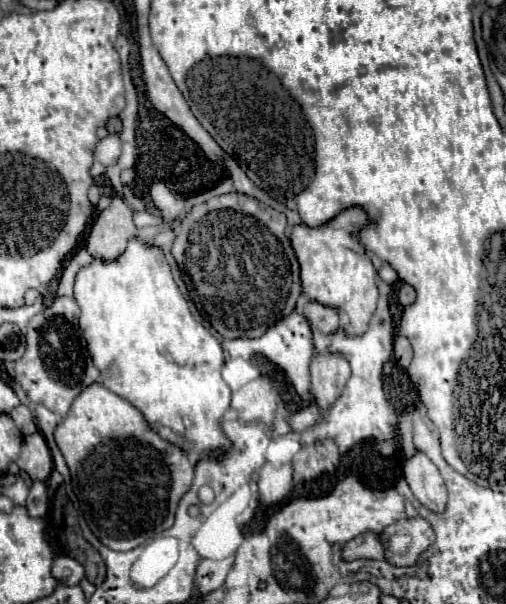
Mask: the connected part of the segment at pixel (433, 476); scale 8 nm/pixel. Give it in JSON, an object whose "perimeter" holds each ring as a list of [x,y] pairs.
{"perimeter":[[[416,452],[402,464],[406,482],[414,496],[432,512],[440,512],[446,506],[446,486],[440,472],[424,452]]]}

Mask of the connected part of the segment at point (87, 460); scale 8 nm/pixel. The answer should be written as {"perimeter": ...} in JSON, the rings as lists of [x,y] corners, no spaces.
{"perimeter":[[[104,384],[86,386],[86,388],[78,394],[78,398],[72,402],[68,416],[56,426],[54,438],[58,438],[58,448],[60,448],[62,456],[66,458],[66,464],[68,464],[68,468],[70,468],[70,472],[72,472],[72,488],[74,488],[78,500],[80,500],[80,508],[82,508],[82,512],[84,512],[84,518],[86,518],[88,526],[92,528],[92,532],[94,532],[94,534],[100,538],[100,542],[104,542],[108,548],[112,548],[112,550],[132,550],[132,548],[144,544],[146,540],[152,540],[158,532],[164,532],[164,530],[168,530],[168,528],[174,524],[176,506],[178,506],[180,498],[192,488],[194,466],[190,464],[188,454],[186,454],[182,448],[174,446],[172,442],[160,438],[160,436],[150,428],[150,424],[148,424],[148,420],[142,416],[142,412],[140,412],[136,406],[132,406],[128,400],[124,400],[124,398],[120,398],[118,394],[110,392]]]}

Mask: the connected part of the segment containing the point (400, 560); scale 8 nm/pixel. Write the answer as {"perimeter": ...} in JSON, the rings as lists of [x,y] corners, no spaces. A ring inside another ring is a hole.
{"perimeter":[[[420,516],[406,518],[406,520],[400,520],[400,522],[392,524],[392,526],[388,526],[382,532],[382,538],[384,538],[384,534],[394,534],[394,532],[408,532],[410,534],[410,542],[412,542],[406,548],[404,554],[388,552],[388,560],[392,564],[396,564],[396,566],[412,566],[416,562],[416,558],[420,556],[420,552],[426,550],[434,542],[434,538],[436,538],[432,526],[424,518],[420,518]]]}

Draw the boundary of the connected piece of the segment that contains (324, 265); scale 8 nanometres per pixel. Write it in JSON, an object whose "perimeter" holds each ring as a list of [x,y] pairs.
{"perimeter":[[[352,206],[344,208],[330,222],[318,228],[298,224],[290,234],[292,248],[300,262],[304,296],[316,302],[324,302],[324,306],[336,306],[348,318],[348,324],[344,328],[348,330],[348,334],[364,334],[378,302],[378,272],[374,270],[372,260],[366,256],[366,248],[356,238],[356,232],[360,232],[366,224],[366,210],[360,206]]]}

